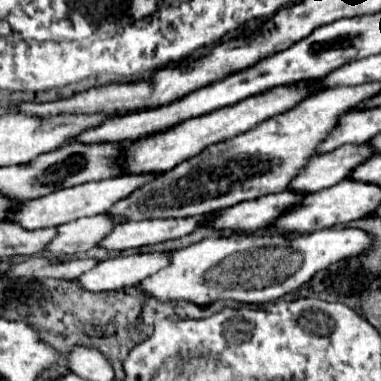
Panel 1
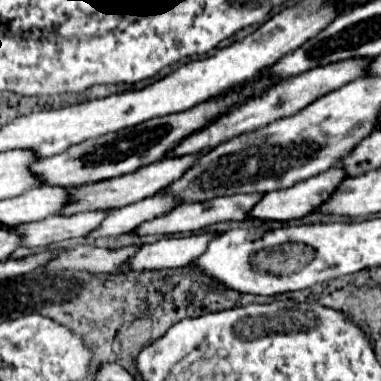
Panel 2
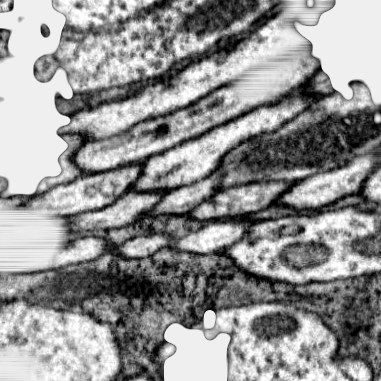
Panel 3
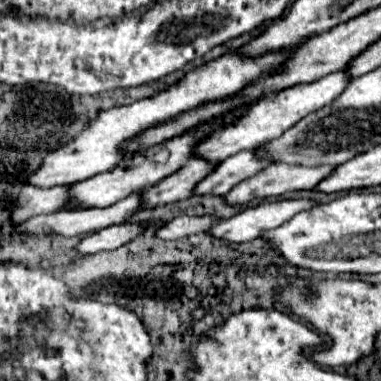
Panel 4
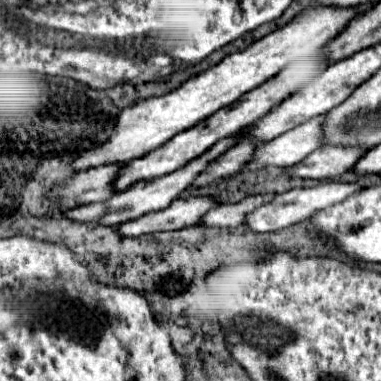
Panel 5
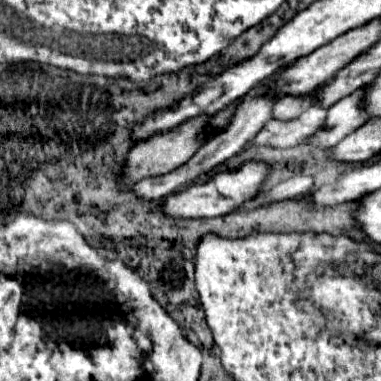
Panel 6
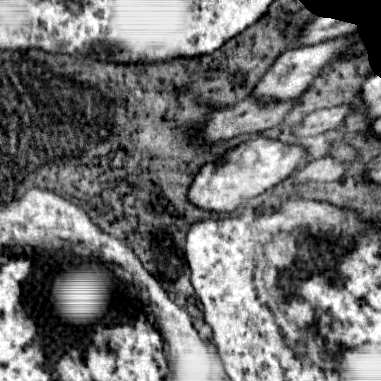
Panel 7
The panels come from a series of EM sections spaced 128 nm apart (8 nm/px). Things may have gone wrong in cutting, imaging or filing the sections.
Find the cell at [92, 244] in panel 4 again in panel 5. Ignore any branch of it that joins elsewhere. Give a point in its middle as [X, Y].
[183, 213]

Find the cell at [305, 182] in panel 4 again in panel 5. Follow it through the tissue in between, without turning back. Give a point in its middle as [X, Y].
[326, 164]

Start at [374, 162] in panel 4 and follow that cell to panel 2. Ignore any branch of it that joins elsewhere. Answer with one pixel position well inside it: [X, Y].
[297, 202]

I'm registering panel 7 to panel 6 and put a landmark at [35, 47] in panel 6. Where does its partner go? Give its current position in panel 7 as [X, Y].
[35, 47]

